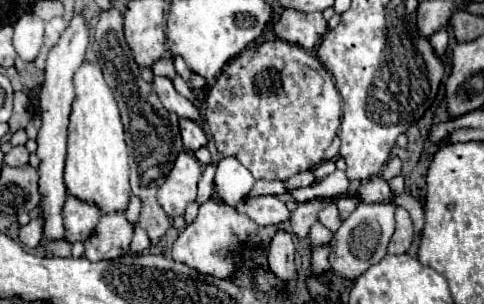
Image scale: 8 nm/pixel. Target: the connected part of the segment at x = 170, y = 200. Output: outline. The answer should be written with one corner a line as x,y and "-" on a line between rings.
180,152
166,182
158,188
158,204
170,218
184,216
186,206
196,200
196,184
200,176
202,164
190,152

